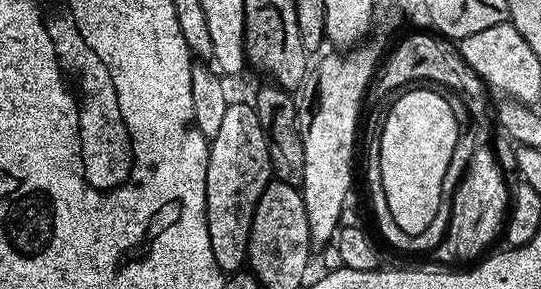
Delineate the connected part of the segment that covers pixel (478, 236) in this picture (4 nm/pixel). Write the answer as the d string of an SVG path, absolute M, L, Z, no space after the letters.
M485 146L476 147L467 156L465 163L466 168L458 178L451 198L445 244L451 247L451 252L457 259L475 262L488 251L486 248L498 236L500 239L504 231L505 217L509 211L509 183L503 177L504 169L501 164L491 164L491 160L485 156Z

